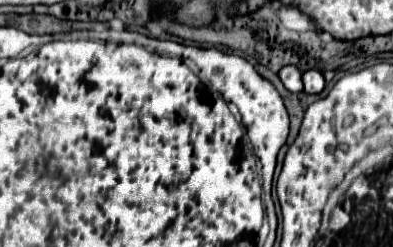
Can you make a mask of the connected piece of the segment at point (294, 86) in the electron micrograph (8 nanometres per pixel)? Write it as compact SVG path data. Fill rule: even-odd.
M287 65L279 71L279 77L283 81L283 85L291 91L291 93L299 93L303 91L303 81L301 81L301 71L295 65Z

